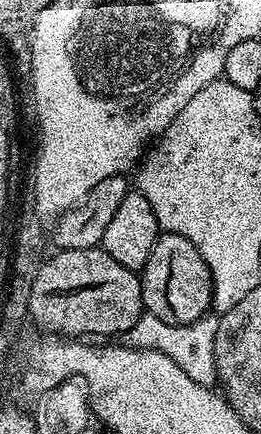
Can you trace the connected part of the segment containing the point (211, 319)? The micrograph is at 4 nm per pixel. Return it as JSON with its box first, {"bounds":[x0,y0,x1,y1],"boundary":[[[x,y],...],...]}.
{"bounds":[123,312,219,387],"boundary":[[[145,312],[129,331],[123,334],[126,347],[153,351],[165,354],[173,362],[177,362],[181,370],[193,378],[198,385],[214,387],[218,381],[216,374],[216,336],[219,329],[219,319],[216,315],[208,314],[191,324],[169,324],[156,315]]]}

